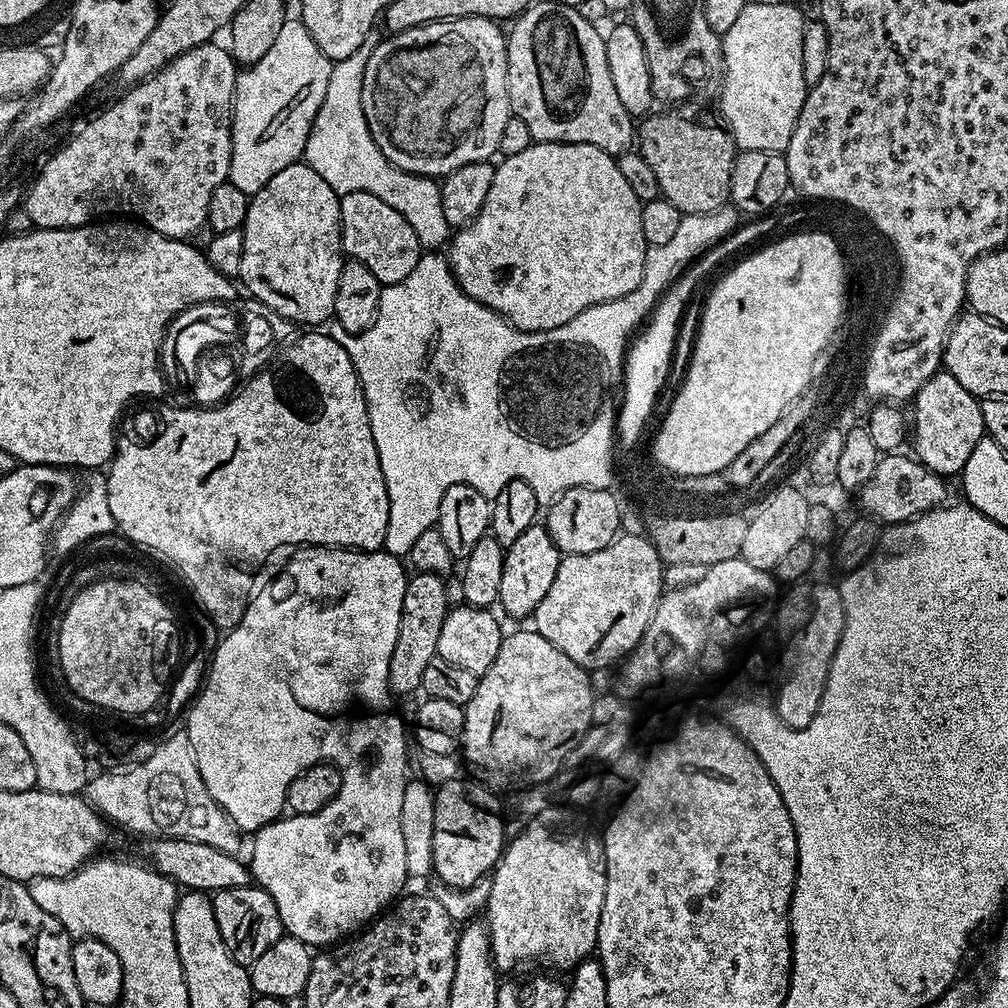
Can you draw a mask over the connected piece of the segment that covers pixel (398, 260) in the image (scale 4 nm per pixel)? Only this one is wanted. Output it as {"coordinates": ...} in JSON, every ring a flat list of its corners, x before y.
{"coordinates":[[365,192,340,196,340,247,347,259,367,266,381,285,401,284,406,274,418,266,422,255,418,234,414,234,410,222,406,222,394,206,386,206,382,198,374,198,374,194]]}

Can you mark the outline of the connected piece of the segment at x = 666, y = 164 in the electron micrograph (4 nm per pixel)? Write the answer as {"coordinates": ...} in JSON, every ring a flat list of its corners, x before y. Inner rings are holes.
{"coordinates":[[672,106,664,110,668,112,657,111,649,115,641,123,645,124,638,128,638,150,654,172,654,178,658,178,661,197,669,200,680,213,717,212,729,203,730,174,734,170,738,151,736,141,723,123,715,124,702,109,688,107,692,106]]}

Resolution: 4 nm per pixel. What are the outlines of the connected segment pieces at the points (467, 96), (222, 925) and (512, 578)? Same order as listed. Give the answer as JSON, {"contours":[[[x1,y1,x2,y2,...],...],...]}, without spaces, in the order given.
{"contours":[[[477,16,439,20,389,35,387,37,389,40,382,41,380,45,377,43,373,47,370,58,366,62,366,74,362,78,362,110,366,114,370,134,374,134,374,142,378,142,382,154,386,154,390,163,407,172,414,172,417,176,445,178,452,171,466,166,467,163,491,161,499,153,502,129,506,127,512,110,512,103,508,97,508,41,505,29,500,28,503,27,497,21]],[[247,884,237,888,227,888,211,893,214,906,214,918,218,921,218,934,222,934,222,942,226,942,226,950,234,958,236,964,251,966,285,935,282,922,278,918,278,906,270,894,259,886]],[[540,522,532,523,524,533,519,534,504,553,499,607,504,607,512,616,531,617,536,611,538,602,546,598,546,590,550,590,554,574,558,574,561,559,562,553,550,538,547,527]]]}

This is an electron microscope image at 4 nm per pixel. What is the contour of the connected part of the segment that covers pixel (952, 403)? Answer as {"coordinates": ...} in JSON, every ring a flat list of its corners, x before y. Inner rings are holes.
{"coordinates":[[941,370,921,386,918,394,914,397,914,405,916,409,912,412,912,448,915,459,921,464,938,475,951,478,952,475,963,473,966,466,966,458,970,458,970,454,974,451,974,446,978,446,980,440,985,439,984,423,982,422,982,410,980,409,980,400,972,396,962,388,957,378,951,373]]}

